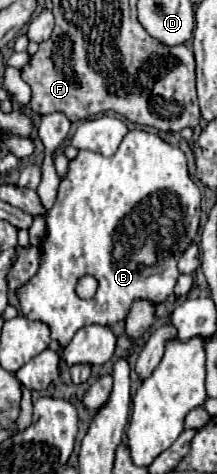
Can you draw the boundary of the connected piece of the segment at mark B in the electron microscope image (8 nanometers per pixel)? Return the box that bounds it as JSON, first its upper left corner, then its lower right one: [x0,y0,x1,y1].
[17,130,201,346]

